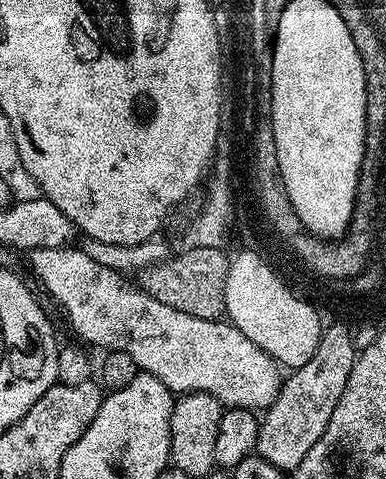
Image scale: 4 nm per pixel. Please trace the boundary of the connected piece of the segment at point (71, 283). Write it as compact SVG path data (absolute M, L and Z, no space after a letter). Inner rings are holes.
M75 245L36 249L30 252L29 259L36 281L43 286L44 293L63 310L68 325L84 339L84 344L103 347L104 352L129 353L140 372L157 377L157 381L161 381L161 385L173 393L204 391L223 404L224 408L250 407L256 413L262 413L273 405L281 386L280 364L269 353L253 345L253 341L249 341L249 337L245 337L245 333L241 333L241 329L229 321L189 317L189 313L181 313L181 309L173 309L173 305L161 305L161 301L149 297L149 293L145 293L142 287L134 282L126 283L128 280L122 274L97 264Z

